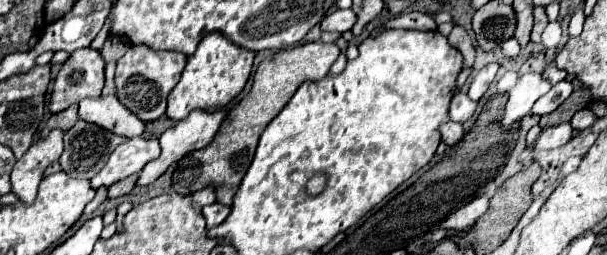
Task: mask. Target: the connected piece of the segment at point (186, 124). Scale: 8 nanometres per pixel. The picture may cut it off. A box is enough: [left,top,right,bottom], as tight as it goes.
[137,108,225,186]

